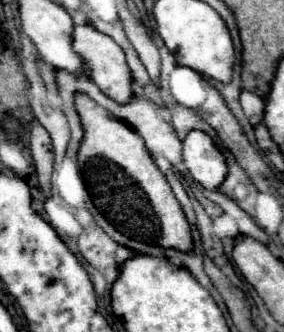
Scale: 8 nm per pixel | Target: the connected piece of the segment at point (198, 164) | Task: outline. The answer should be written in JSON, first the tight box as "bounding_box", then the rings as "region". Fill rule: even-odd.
{"bounding_box":[184,132,226,190],"region":[[[190,132],[184,140],[184,166],[208,190],[216,190],[226,176],[226,160],[204,132]]]}

